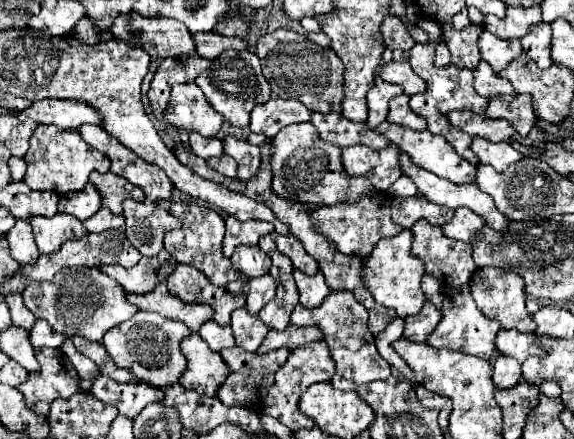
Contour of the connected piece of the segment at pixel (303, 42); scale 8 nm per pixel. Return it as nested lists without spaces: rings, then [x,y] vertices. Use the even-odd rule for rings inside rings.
[[[298,33],[296,37],[282,37],[278,39],[264,35],[256,43],[256,55],[262,61],[262,73],[272,87],[272,95],[284,99],[296,99],[306,105],[310,111],[318,113],[340,113],[340,101],[344,97],[344,63],[340,57],[326,47],[312,43],[306,33]]]

